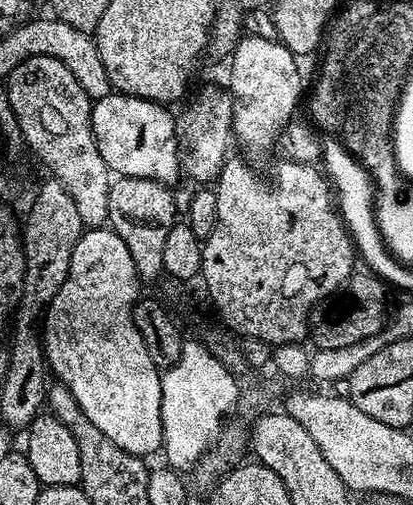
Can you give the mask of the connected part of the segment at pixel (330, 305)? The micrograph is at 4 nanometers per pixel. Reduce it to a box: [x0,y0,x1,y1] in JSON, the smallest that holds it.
[309,269,391,349]

